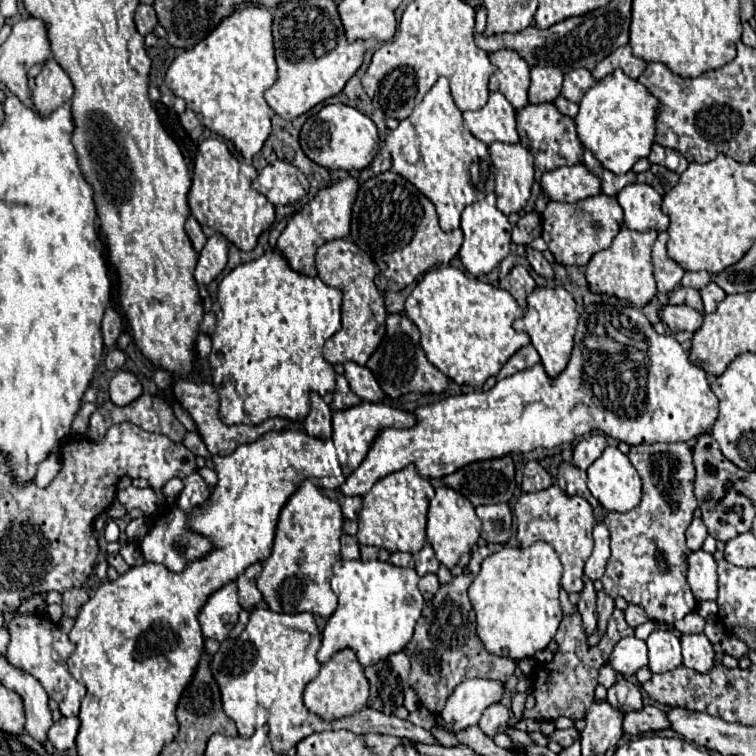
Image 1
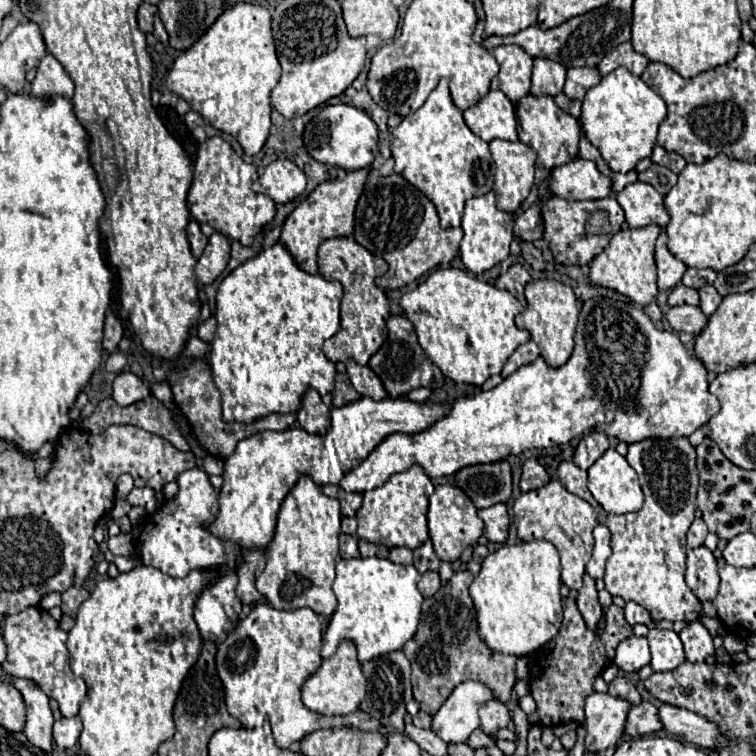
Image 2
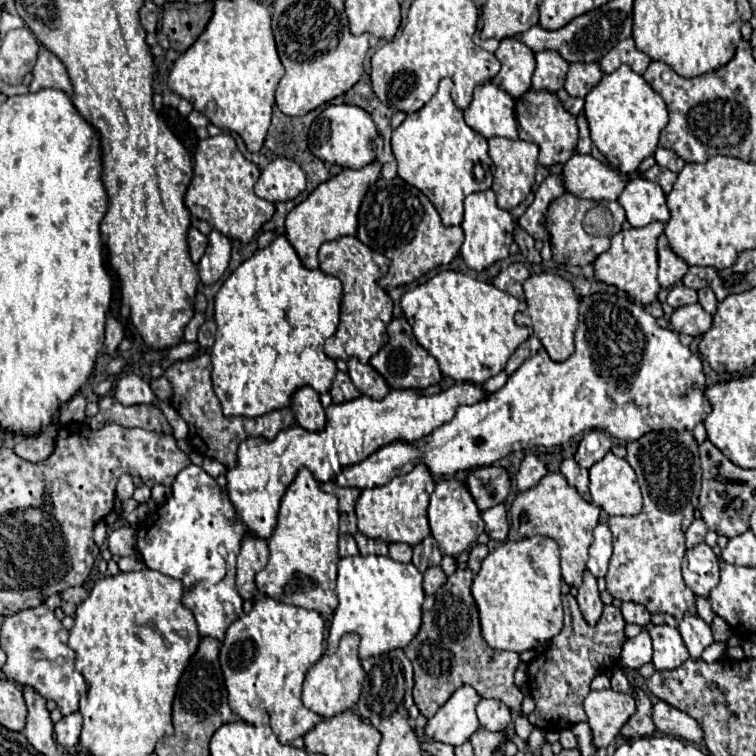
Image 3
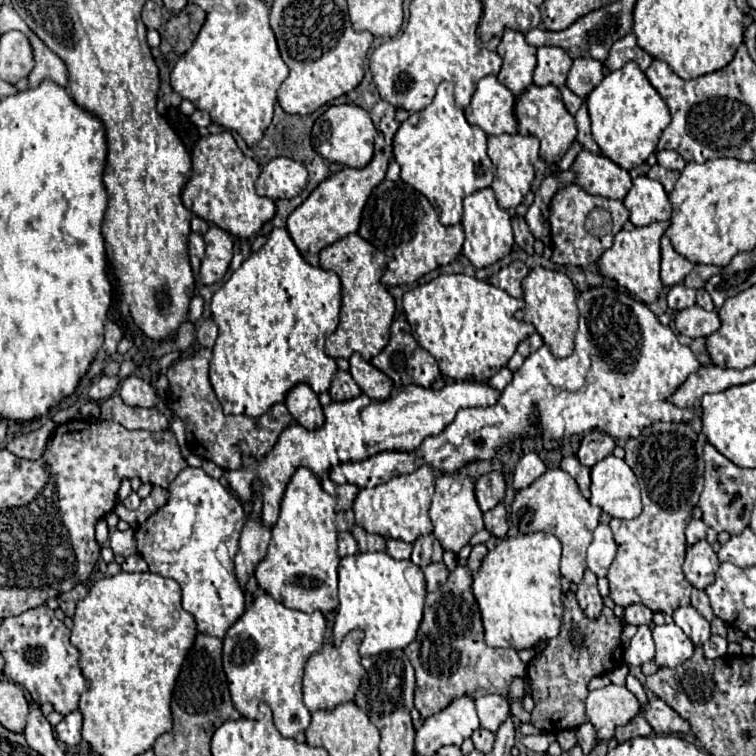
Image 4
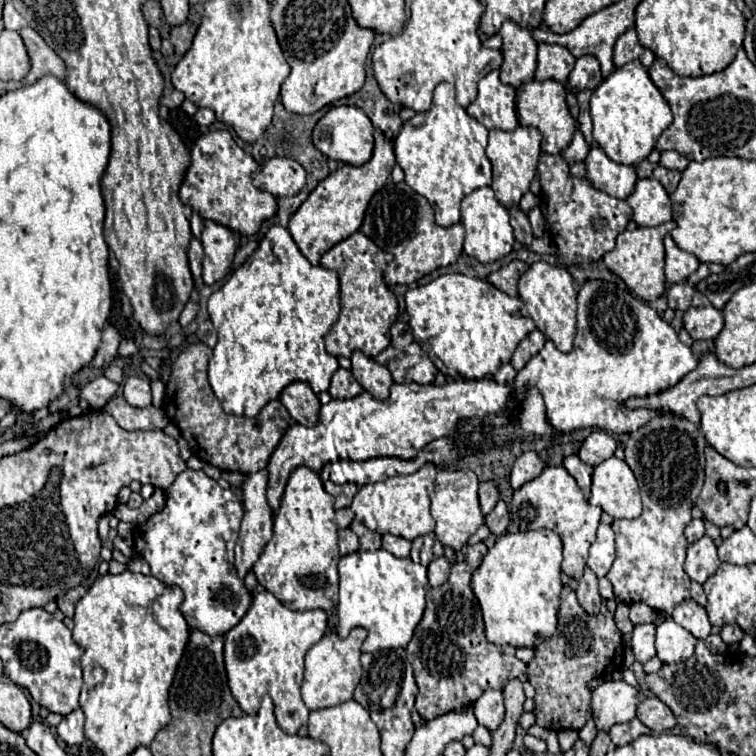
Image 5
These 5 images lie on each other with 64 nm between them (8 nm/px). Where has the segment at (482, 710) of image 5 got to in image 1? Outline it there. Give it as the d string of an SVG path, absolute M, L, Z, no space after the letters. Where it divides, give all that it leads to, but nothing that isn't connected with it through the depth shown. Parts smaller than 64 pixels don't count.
M500 702L492 704L482 712L478 726L488 738L494 738L498 732L504 732L508 728L508 716L510 716L510 712L504 704L500 704Z

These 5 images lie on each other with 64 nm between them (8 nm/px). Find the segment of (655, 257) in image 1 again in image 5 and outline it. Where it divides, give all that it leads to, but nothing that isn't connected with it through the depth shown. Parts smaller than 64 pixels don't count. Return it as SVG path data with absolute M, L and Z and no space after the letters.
M670 236L664 238L664 250L666 250L666 260L664 260L666 284L684 282L700 264L692 254L682 252Z

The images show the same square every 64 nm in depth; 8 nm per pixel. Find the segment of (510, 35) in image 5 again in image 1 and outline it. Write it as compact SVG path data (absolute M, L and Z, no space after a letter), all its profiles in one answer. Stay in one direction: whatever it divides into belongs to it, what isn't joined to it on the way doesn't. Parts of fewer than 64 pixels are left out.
M500 50L490 54L490 62L498 68L490 76L488 90L494 92L496 84L498 90L506 96L506 100L520 112L528 104L528 86L530 86L530 68L516 56L512 50Z

